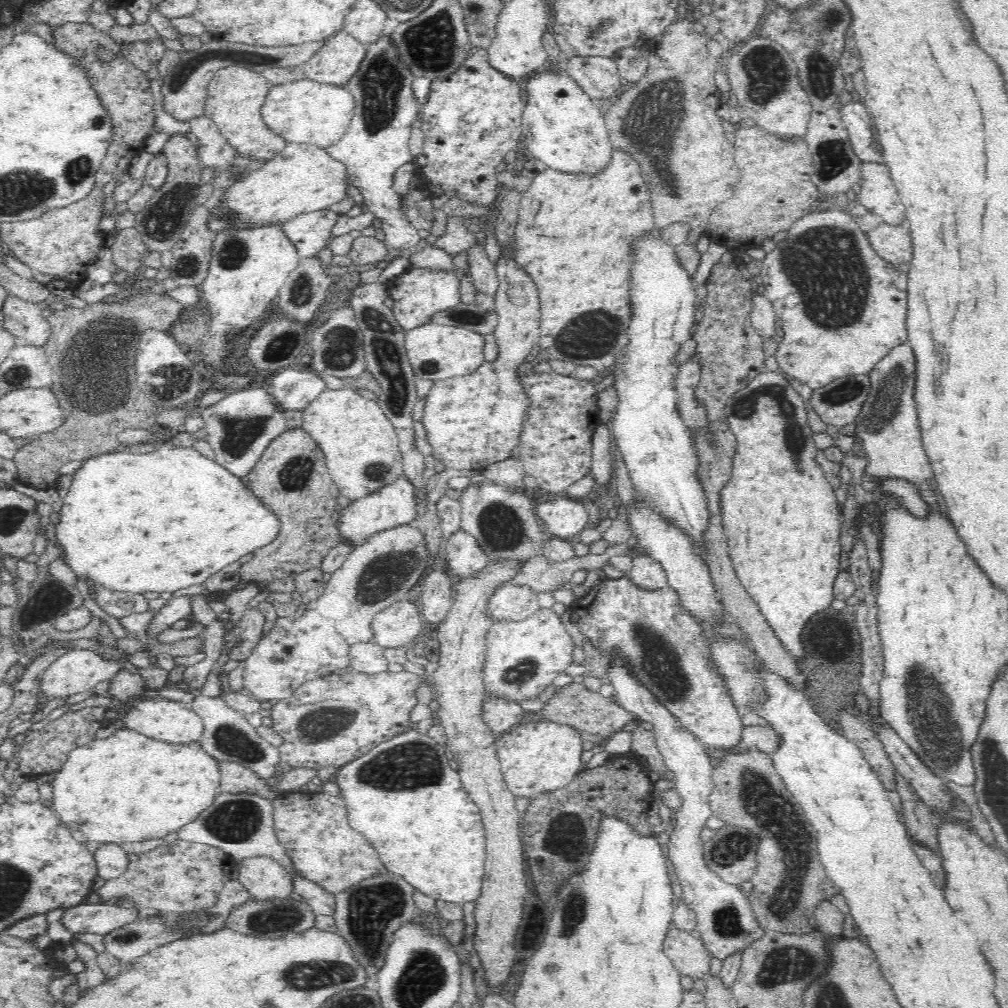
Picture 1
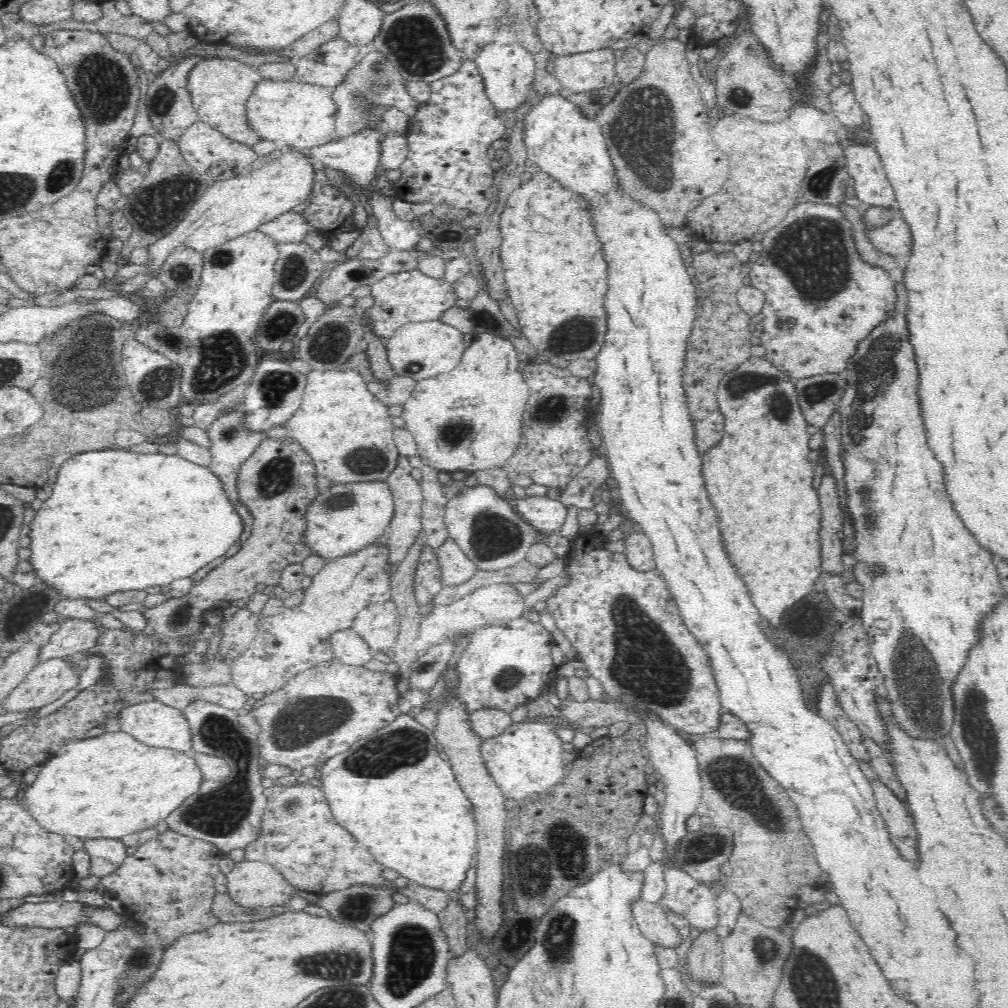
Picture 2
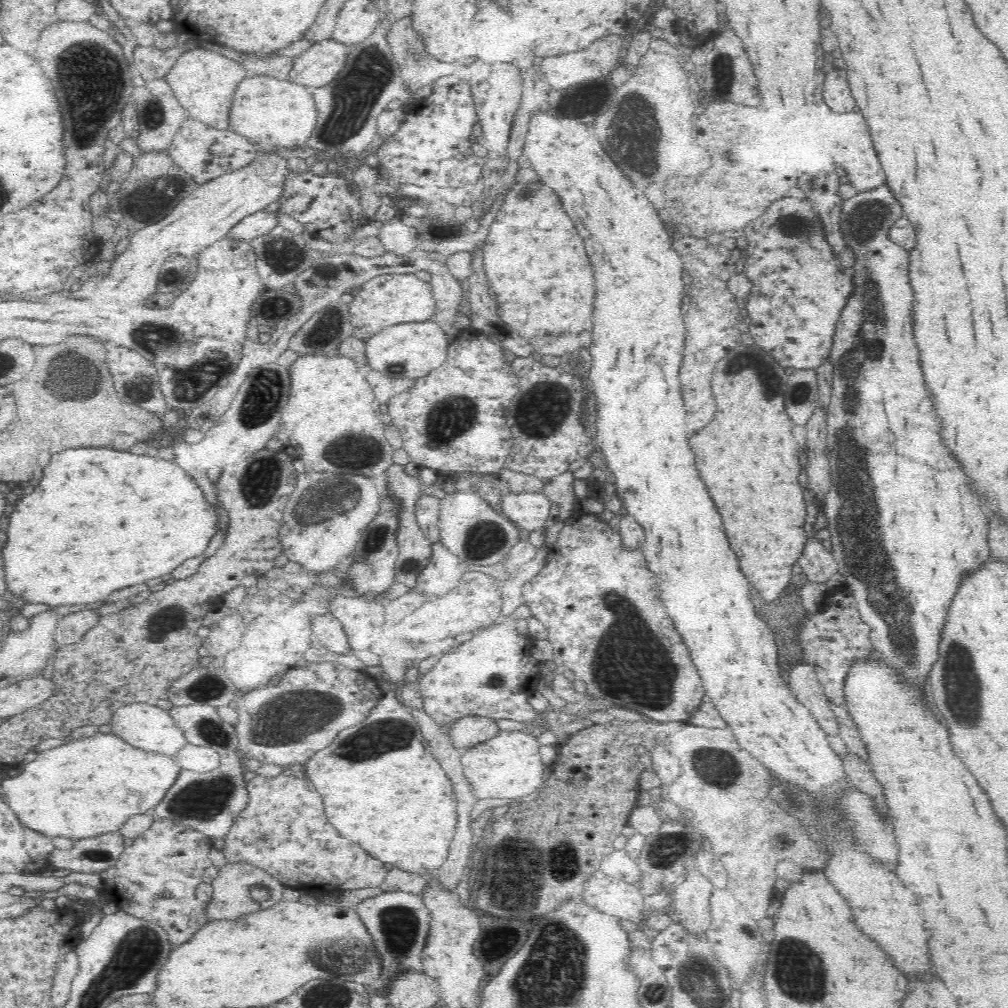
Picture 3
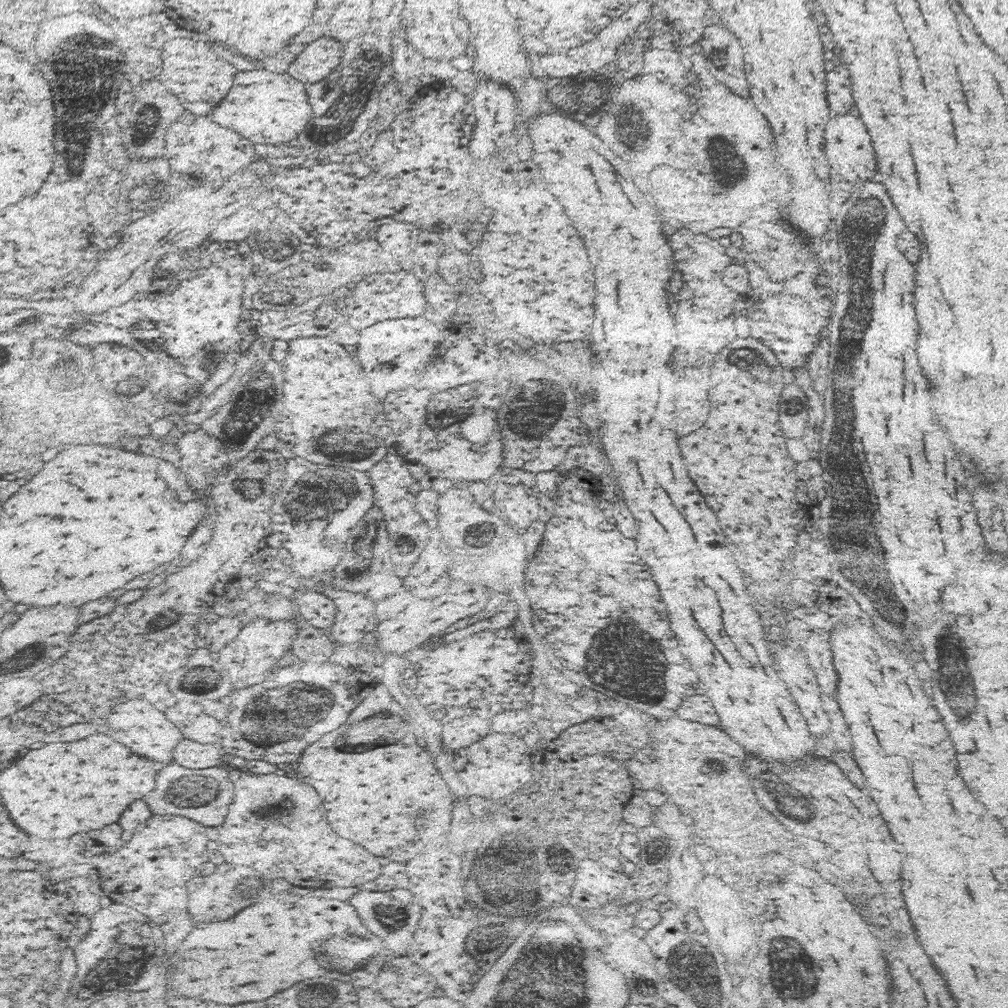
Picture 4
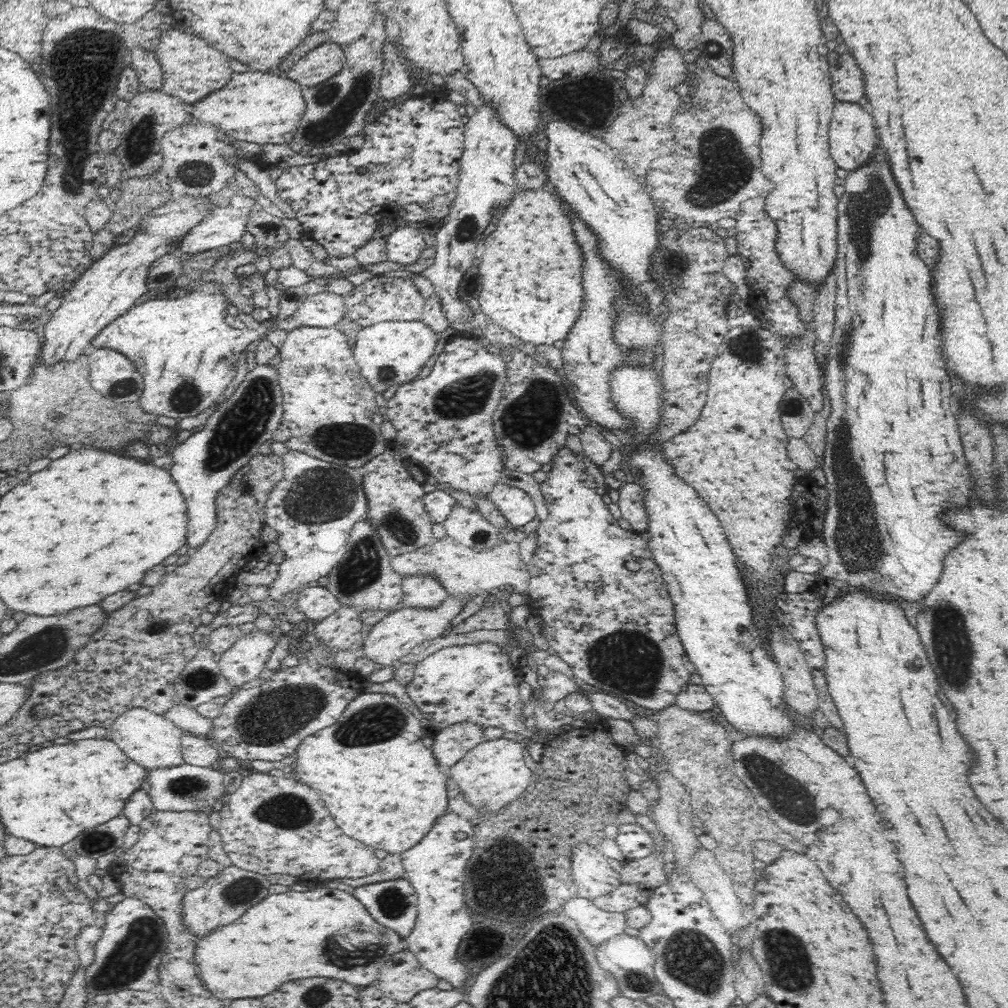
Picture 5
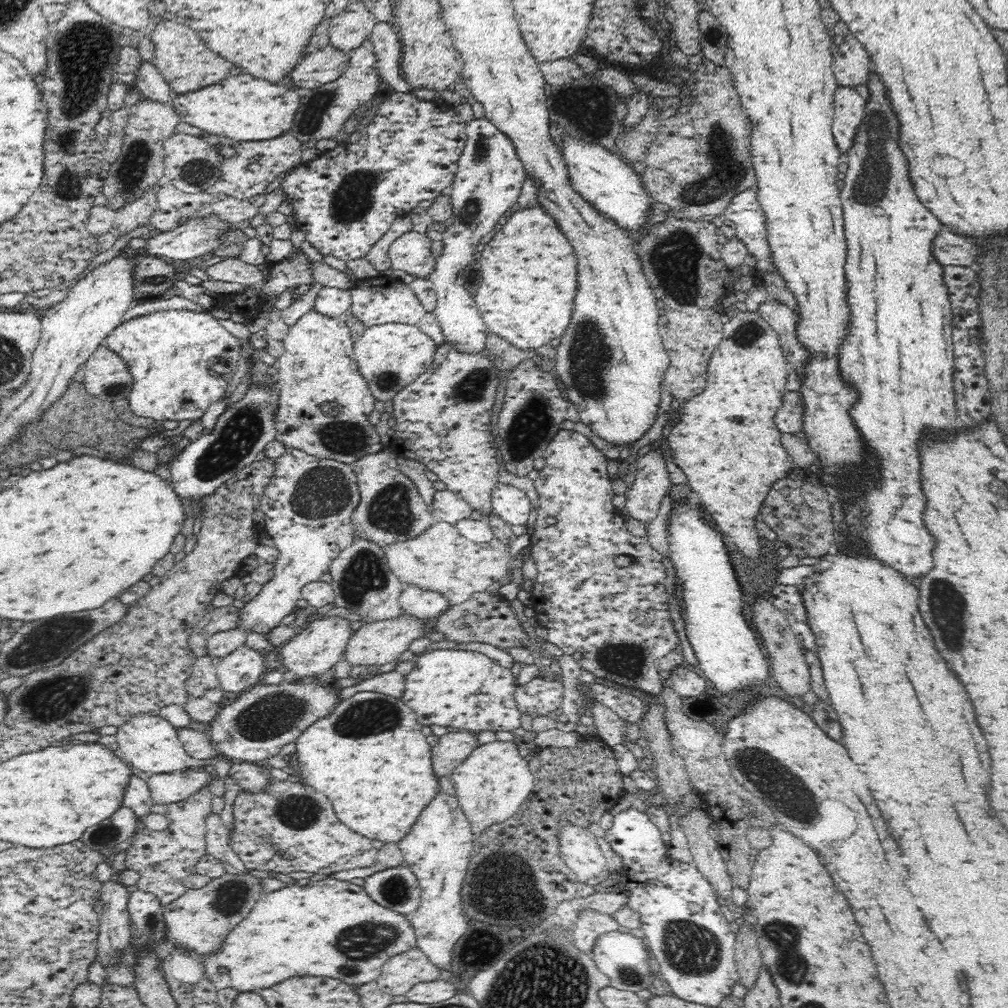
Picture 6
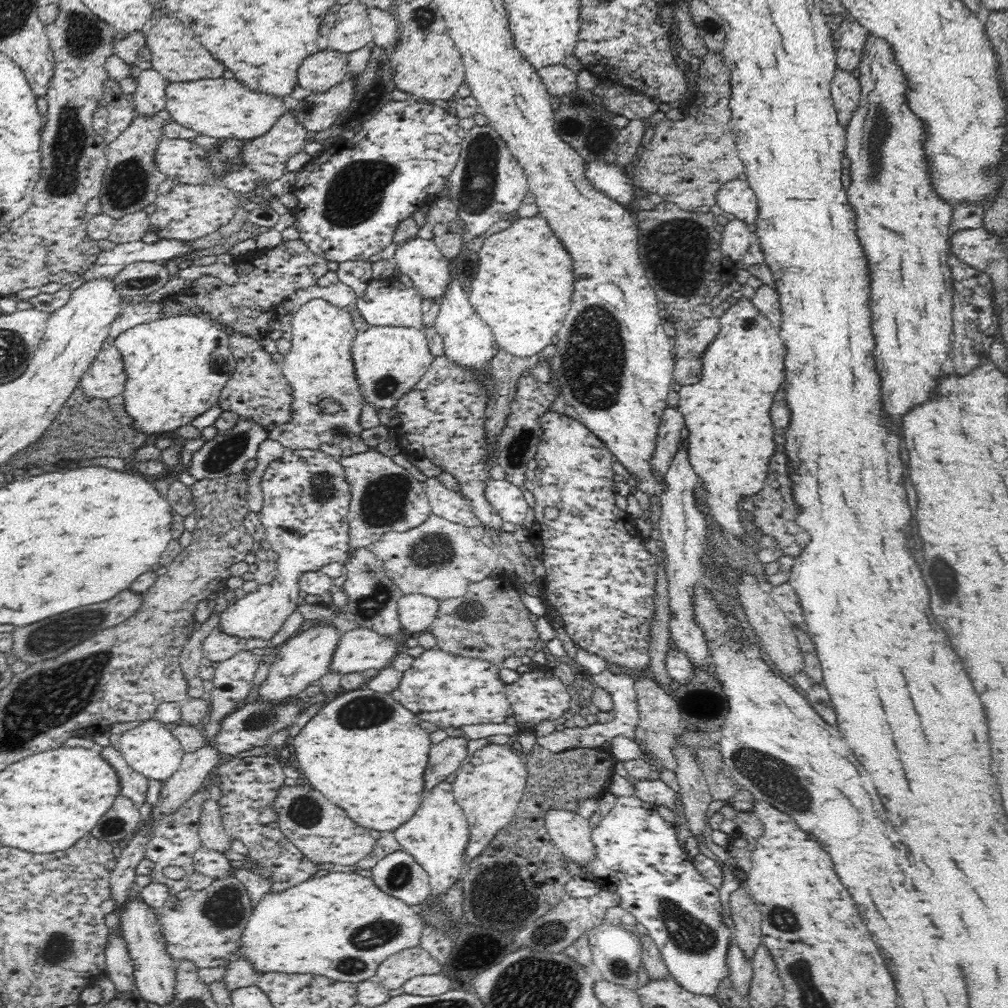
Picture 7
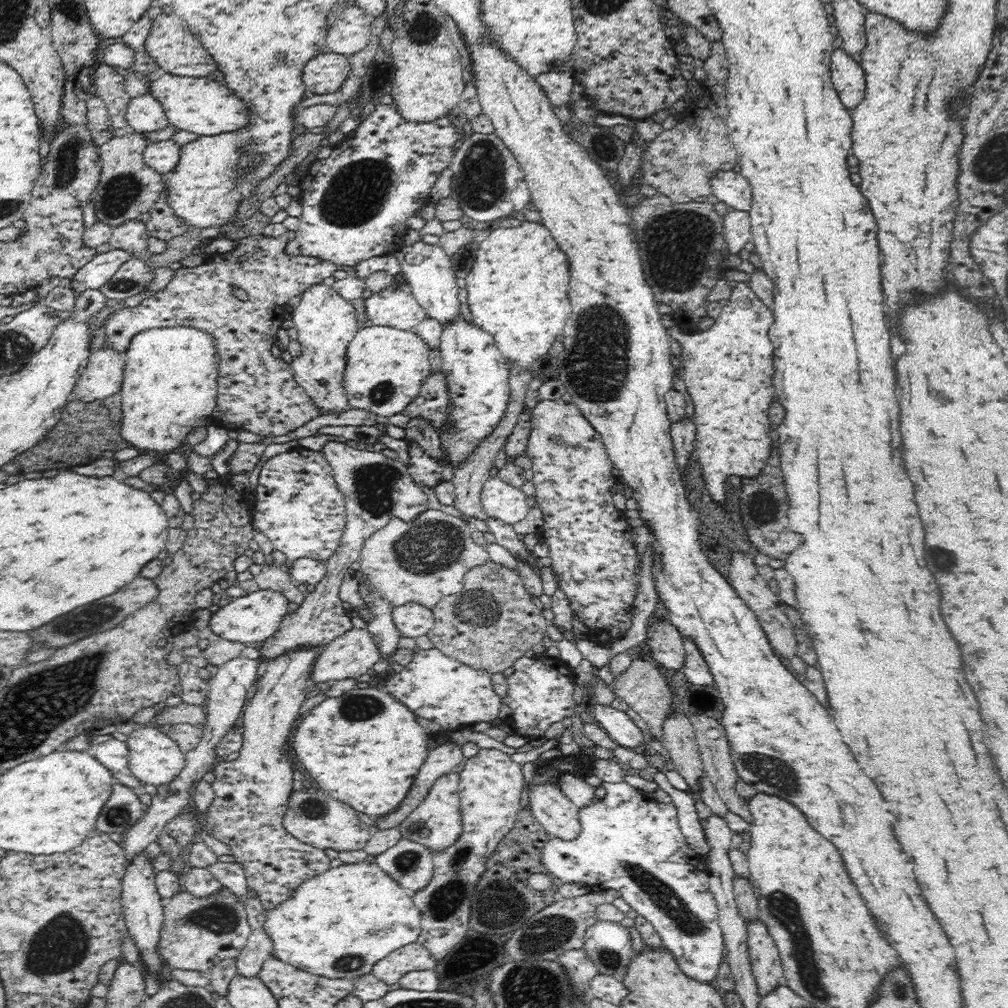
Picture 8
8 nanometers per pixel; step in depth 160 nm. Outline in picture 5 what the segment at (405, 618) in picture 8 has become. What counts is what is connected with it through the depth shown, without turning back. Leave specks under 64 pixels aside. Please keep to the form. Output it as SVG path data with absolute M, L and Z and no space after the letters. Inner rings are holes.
M414 574L402 580L401 604L406 607L436 608L449 593L431 574Z

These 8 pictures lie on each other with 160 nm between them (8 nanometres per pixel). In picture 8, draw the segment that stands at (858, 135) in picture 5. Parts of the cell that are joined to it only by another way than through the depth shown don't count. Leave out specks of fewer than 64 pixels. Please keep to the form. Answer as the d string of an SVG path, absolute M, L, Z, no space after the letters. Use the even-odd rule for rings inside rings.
M836 49L831 56L831 81L842 105L850 112L856 108L866 91L864 71L844 49Z

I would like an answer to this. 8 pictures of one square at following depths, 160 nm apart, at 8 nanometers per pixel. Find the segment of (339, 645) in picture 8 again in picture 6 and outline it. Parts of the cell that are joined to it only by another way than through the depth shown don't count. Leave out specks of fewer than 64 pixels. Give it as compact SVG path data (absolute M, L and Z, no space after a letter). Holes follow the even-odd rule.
M404 613L396 616L396 618L372 621L370 623L363 622L361 628L350 637L346 645L344 658L351 665L382 666L382 664L394 662L403 652L408 650L408 646L413 640L424 636L428 630L432 632L435 631L435 628L430 629L423 620Z

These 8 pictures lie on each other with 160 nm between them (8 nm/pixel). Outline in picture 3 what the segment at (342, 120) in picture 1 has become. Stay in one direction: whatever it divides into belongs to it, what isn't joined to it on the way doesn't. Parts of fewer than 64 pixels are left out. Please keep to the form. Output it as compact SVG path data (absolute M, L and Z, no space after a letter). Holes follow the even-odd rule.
M252 76L244 78L234 92L232 106L228 110L228 126L230 130L238 132L240 136L252 138L251 142L258 144L270 144L270 146L294 146L294 148L278 148L284 153L294 153L305 144L316 124L316 104L313 103L310 94L292 82L276 80L270 76Z

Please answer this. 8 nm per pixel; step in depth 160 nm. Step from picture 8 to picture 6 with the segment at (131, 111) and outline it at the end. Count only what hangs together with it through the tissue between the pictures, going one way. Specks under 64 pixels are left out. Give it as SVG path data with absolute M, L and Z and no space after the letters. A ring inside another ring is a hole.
M142 60L134 86L138 88L141 97L151 98L166 105L170 104L174 96L162 73L152 62Z

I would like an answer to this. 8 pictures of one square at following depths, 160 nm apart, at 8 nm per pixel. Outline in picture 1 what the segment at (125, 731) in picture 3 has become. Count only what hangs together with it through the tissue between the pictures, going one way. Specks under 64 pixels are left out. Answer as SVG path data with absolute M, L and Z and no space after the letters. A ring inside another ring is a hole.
M161 698L134 702L123 718L125 718L126 728L133 728L134 732L142 736L148 736L160 742L172 742L172 744L192 744L199 740L203 729L200 717L189 706Z

